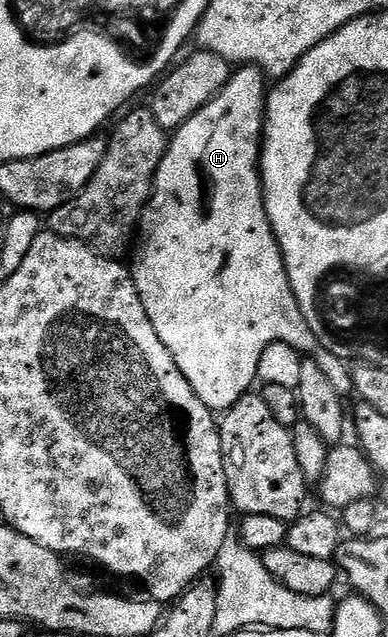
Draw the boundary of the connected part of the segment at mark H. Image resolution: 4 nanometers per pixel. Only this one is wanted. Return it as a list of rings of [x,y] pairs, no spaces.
[[[241,66],[232,73],[231,79],[221,88],[221,92],[205,108],[201,108],[185,124],[181,124],[174,131],[173,137],[167,143],[167,151],[161,160],[161,164],[155,173],[155,180],[151,192],[151,198],[143,208],[143,217],[137,227],[138,237],[144,238],[143,247],[135,258],[133,273],[135,287],[141,296],[141,304],[145,304],[145,312],[157,332],[161,336],[161,344],[169,348],[177,368],[181,368],[181,376],[189,380],[189,388],[197,392],[201,404],[205,404],[213,412],[226,412],[237,404],[256,385],[259,377],[259,365],[265,348],[269,348],[271,342],[284,342],[293,346],[294,350],[304,356],[311,356],[311,360],[317,364],[321,372],[329,379],[335,391],[342,398],[354,393],[352,388],[352,376],[348,363],[321,346],[297,304],[297,296],[289,284],[287,269],[283,263],[283,253],[275,239],[273,228],[269,224],[267,209],[263,203],[263,176],[259,173],[259,155],[263,140],[263,115],[267,113],[267,96],[269,93],[268,83],[262,70],[255,66]]]

